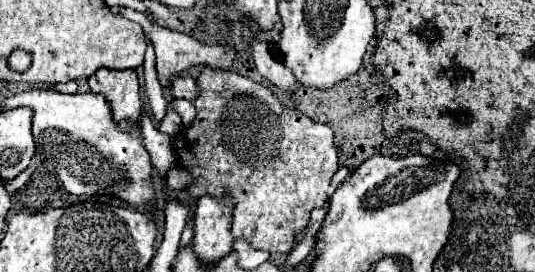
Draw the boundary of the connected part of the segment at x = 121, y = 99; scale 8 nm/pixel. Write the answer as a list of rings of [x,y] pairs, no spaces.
[[[100,67],[100,71],[88,77],[88,85],[92,93],[106,95],[116,121],[140,119],[140,113],[142,113],[140,83],[134,69],[116,71],[116,69]]]

